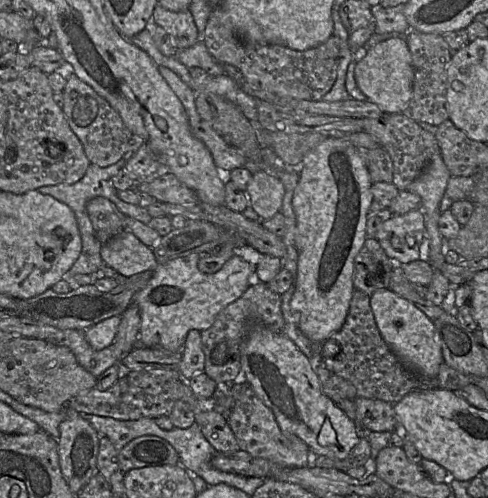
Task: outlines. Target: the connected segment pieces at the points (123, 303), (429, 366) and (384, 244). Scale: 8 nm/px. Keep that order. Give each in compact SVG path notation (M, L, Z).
M151 270L135 274L108 292L99 290L95 284L79 286L66 294L48 289L32 299L19 301L20 316L15 317L25 317L60 330L86 330L104 319L122 315L133 302L134 296L147 285L152 276Z
M386 288L370 295L370 306L379 332L392 352L412 371L426 379L434 379L444 359L436 340L433 320L414 304Z
M421 210L393 215L380 226L375 239L393 262L428 260L429 239Z

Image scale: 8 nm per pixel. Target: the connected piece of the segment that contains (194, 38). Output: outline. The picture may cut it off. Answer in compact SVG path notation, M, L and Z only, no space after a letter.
M158 4L151 20L175 39L179 50L190 48L200 41L200 33L188 10L174 12Z

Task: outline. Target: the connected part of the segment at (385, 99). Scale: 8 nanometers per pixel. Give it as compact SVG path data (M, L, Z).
M393 37L368 49L356 63L355 80L367 99L378 105L384 114L403 113L411 101L414 83L412 56L405 37Z

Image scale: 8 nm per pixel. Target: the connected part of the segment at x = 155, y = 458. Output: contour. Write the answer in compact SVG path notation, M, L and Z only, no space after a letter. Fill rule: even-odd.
M152 435L140 436L127 443L118 451L118 463L123 473L137 468L180 464L173 446Z

